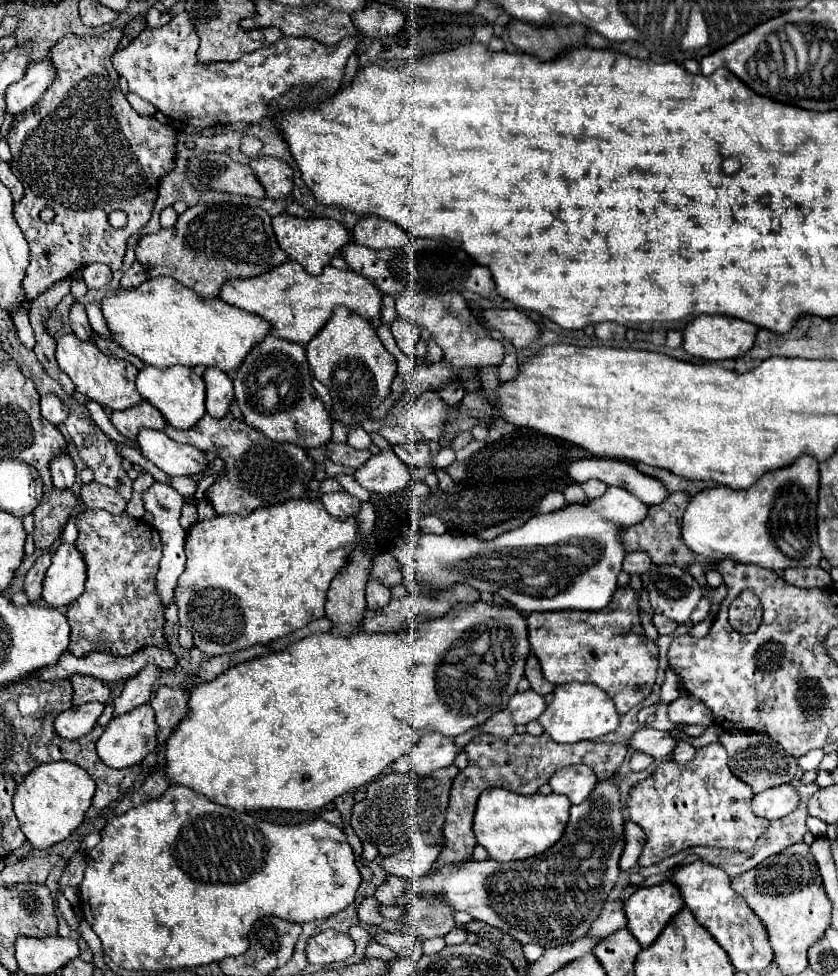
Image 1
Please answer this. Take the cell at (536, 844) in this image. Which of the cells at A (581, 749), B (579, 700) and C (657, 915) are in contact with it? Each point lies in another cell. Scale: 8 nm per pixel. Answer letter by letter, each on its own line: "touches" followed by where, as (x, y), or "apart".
A: touches (482, 793)
B: apart
C: apart

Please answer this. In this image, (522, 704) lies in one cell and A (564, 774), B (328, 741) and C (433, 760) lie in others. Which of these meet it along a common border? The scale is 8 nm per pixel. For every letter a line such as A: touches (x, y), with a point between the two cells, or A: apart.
A: apart
B: touches (509, 699)
C: apart

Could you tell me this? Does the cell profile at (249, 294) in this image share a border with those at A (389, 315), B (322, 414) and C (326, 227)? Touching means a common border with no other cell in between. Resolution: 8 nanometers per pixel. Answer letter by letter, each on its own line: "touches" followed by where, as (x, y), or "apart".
A: touches (381, 306)
B: touches (287, 339)
C: touches (305, 269)

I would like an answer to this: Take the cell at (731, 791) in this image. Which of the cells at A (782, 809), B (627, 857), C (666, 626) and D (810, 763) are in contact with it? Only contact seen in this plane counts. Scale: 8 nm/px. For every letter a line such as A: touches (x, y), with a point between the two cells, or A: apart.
A: touches (753, 812)
B: touches (645, 838)
C: apart
D: apart

